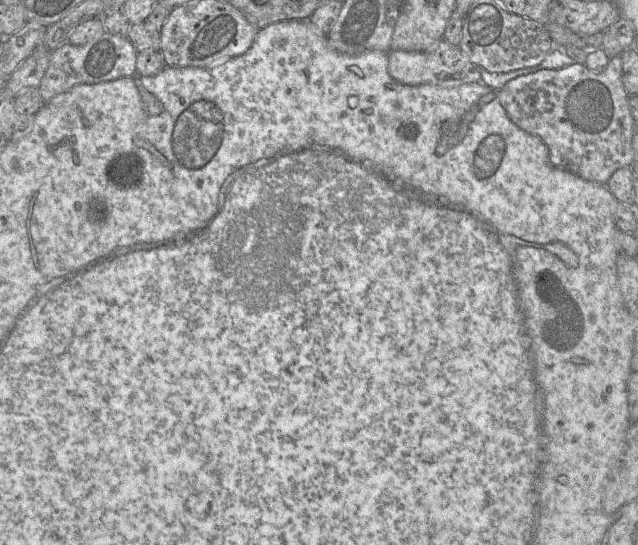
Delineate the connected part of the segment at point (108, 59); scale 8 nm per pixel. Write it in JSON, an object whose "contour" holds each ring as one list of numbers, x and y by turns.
{"contour":[[107,31,82,46,65,42,51,53,49,66,38,87,43,103,79,84,96,84,135,74,137,54,127,37]]}

